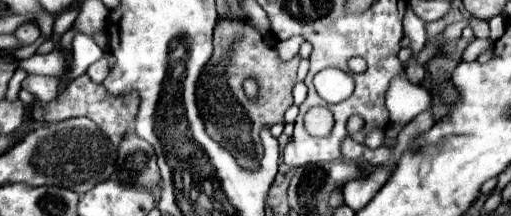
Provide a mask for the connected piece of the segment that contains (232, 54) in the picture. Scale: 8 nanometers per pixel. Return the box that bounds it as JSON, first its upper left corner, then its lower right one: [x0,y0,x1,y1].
[197,17,301,169]

